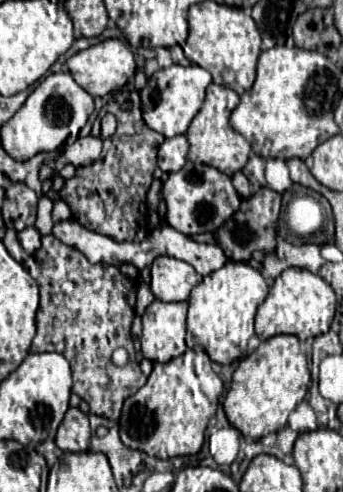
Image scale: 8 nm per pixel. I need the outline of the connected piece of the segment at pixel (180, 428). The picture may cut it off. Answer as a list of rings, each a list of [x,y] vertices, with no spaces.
[[[187,349],[169,363],[155,363],[147,383],[123,403],[119,419],[123,445],[157,459],[197,453],[203,447],[205,429],[215,415],[221,393],[223,381],[211,369],[211,359],[203,351]]]

